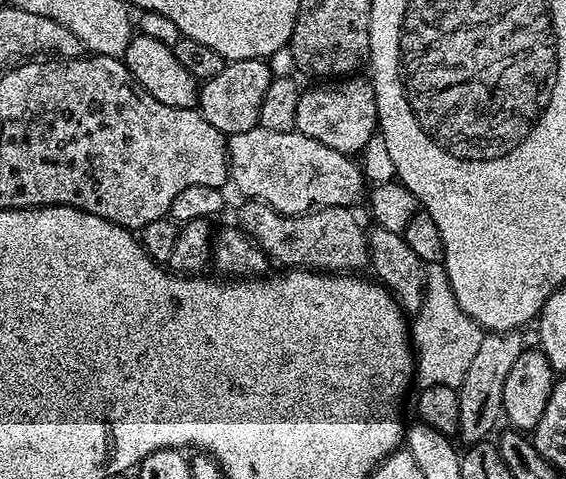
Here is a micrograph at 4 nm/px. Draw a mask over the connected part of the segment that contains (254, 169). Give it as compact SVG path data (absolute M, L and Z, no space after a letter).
M256 128L230 135L227 139L227 161L230 181L233 186L235 182L236 188L244 194L244 199L264 202L282 214L305 214L325 206L354 207L355 201L365 194L363 171L354 157L337 152L337 148L329 148L329 144L321 144L298 132L282 134Z

